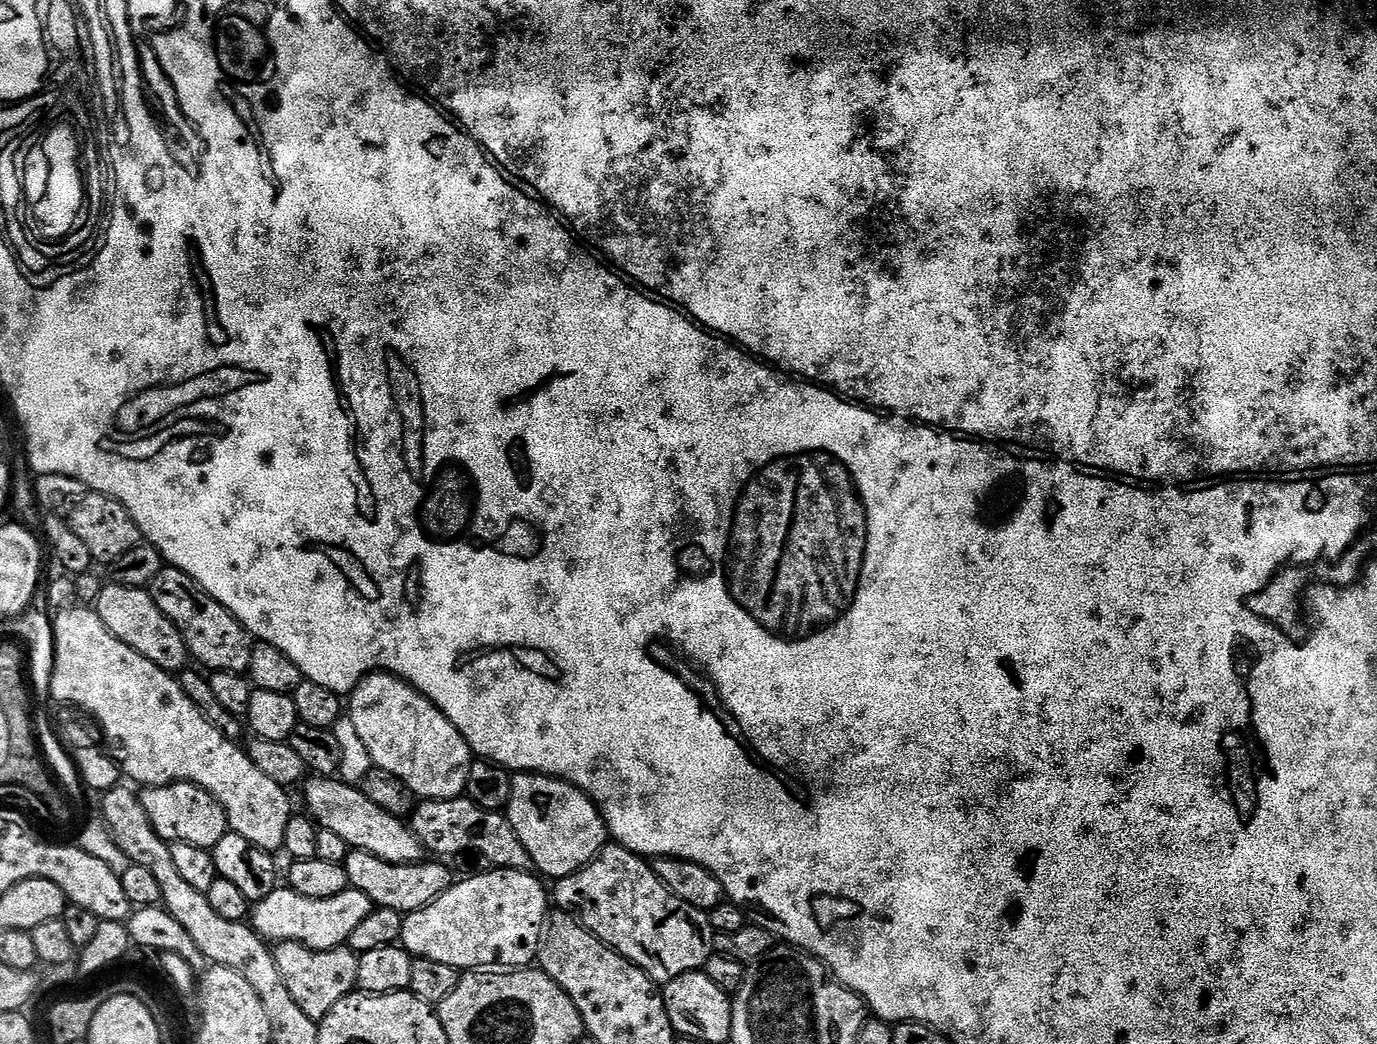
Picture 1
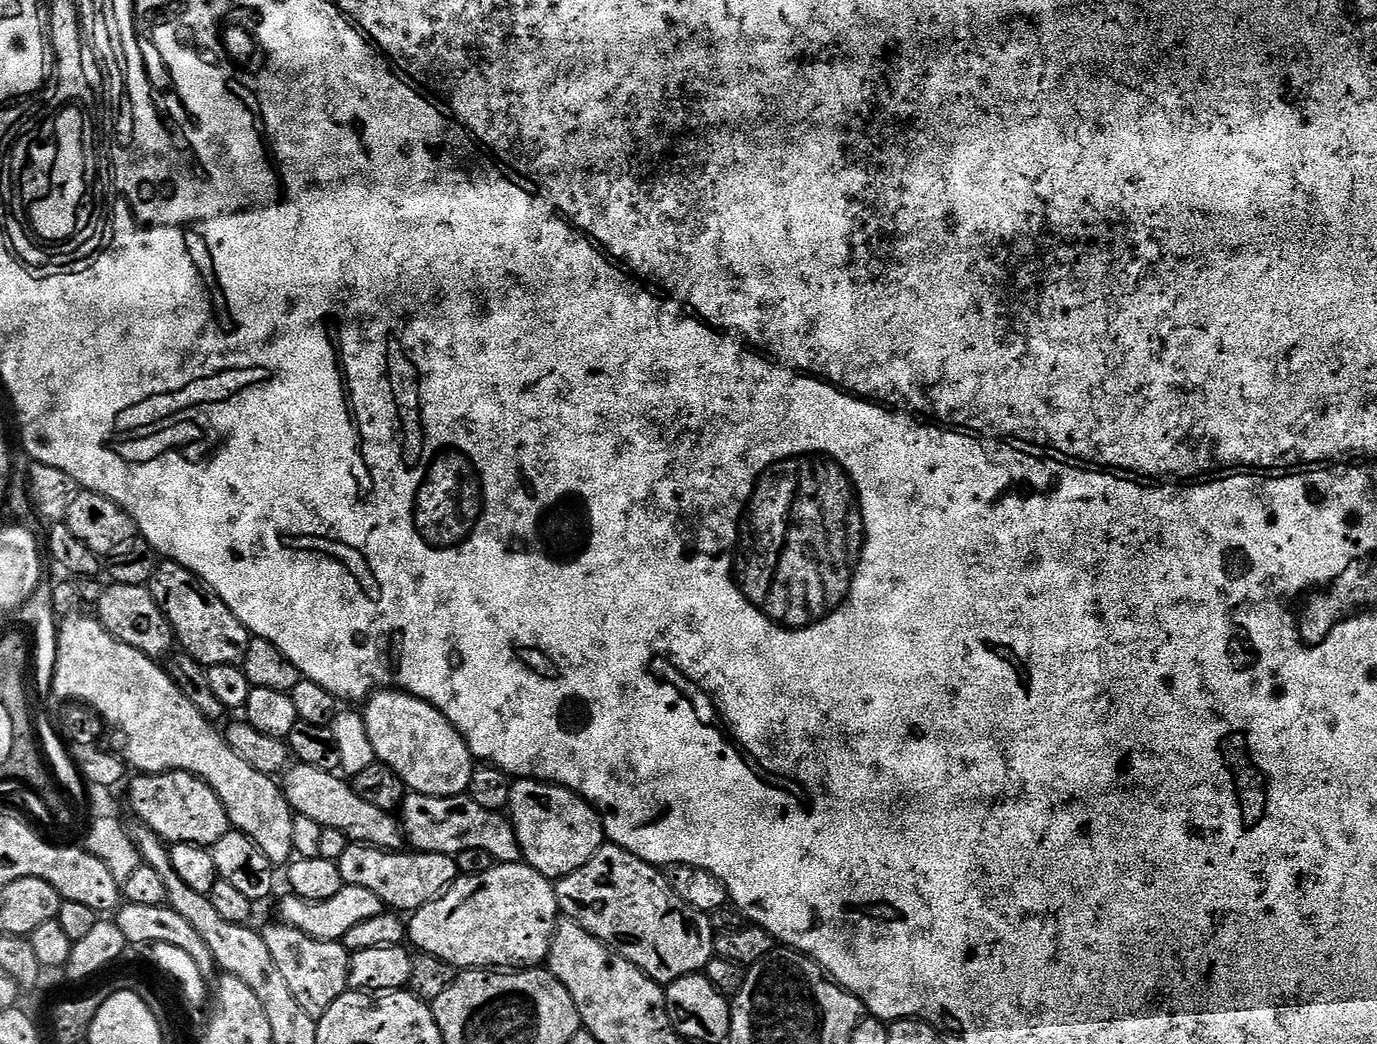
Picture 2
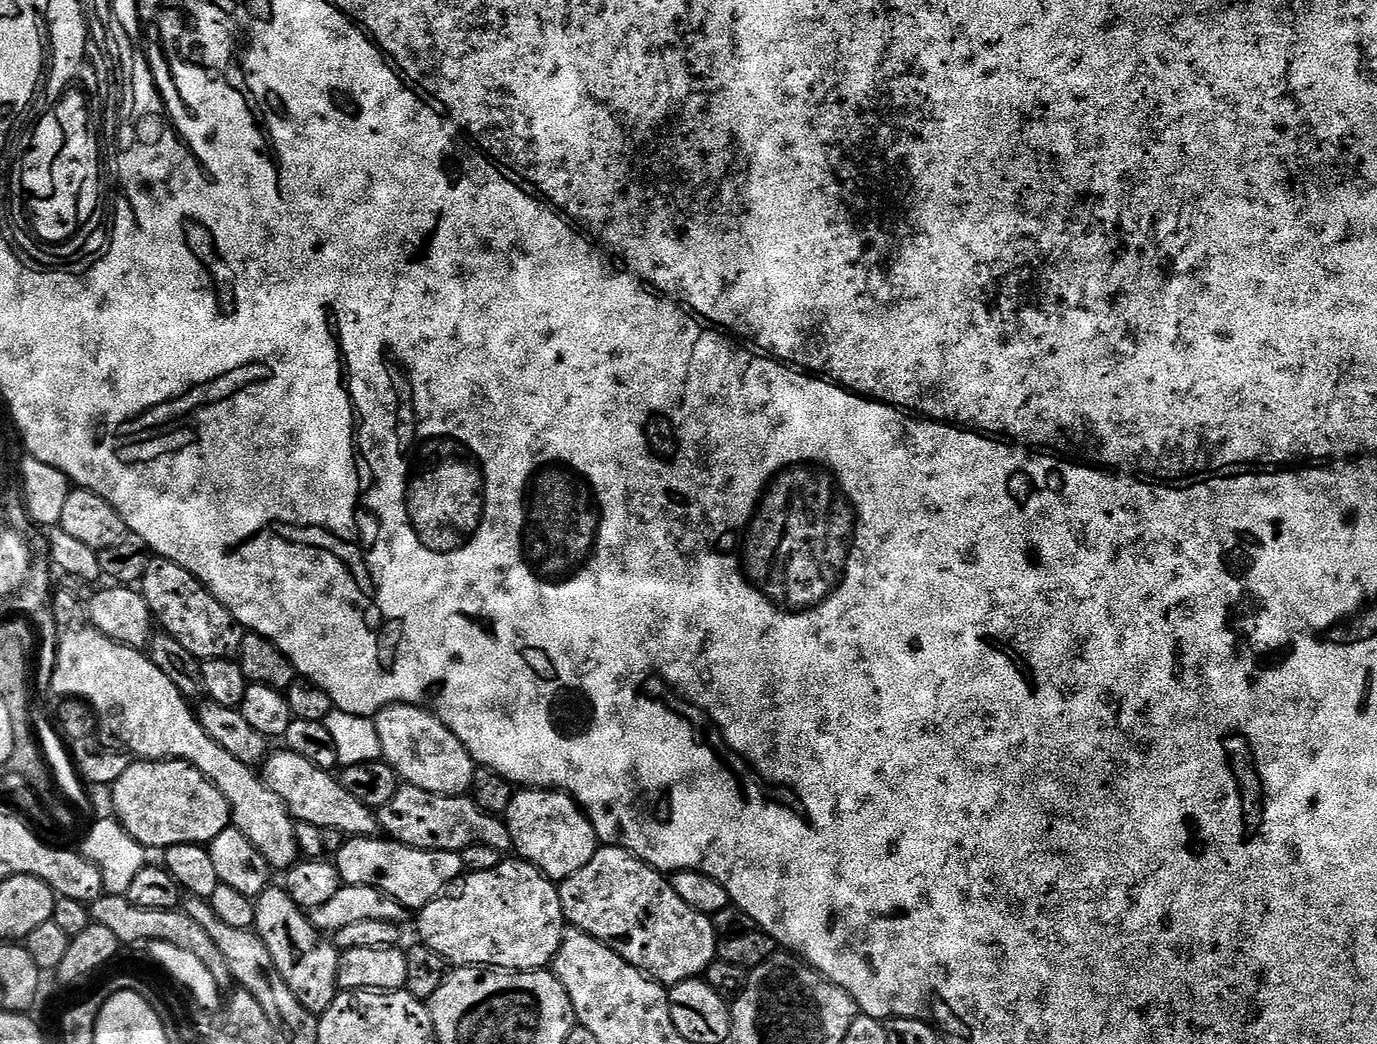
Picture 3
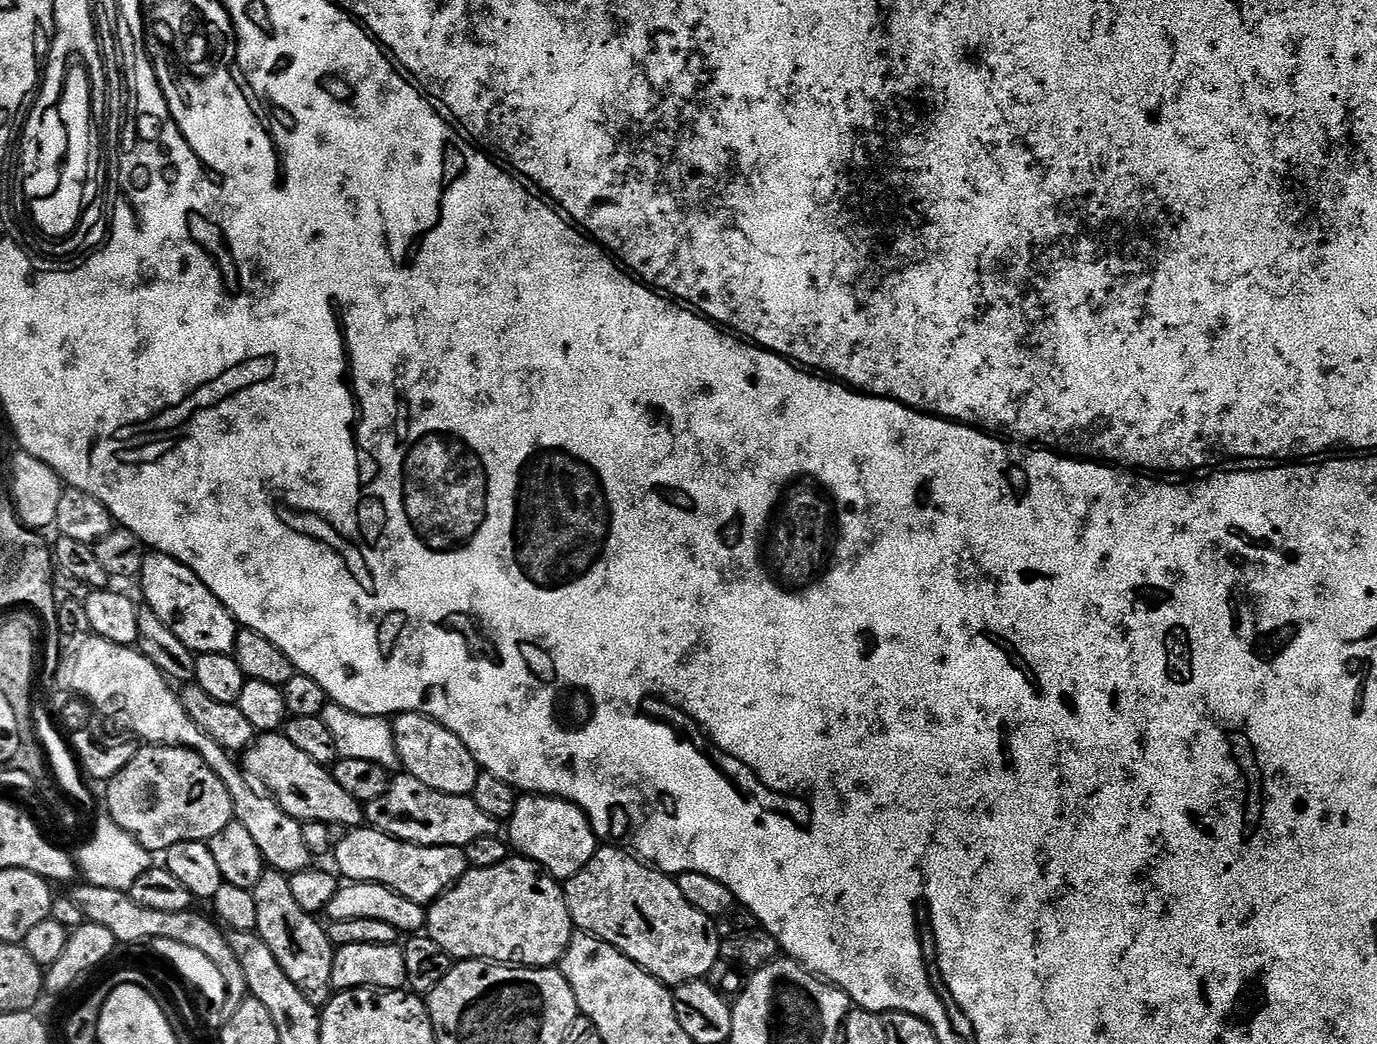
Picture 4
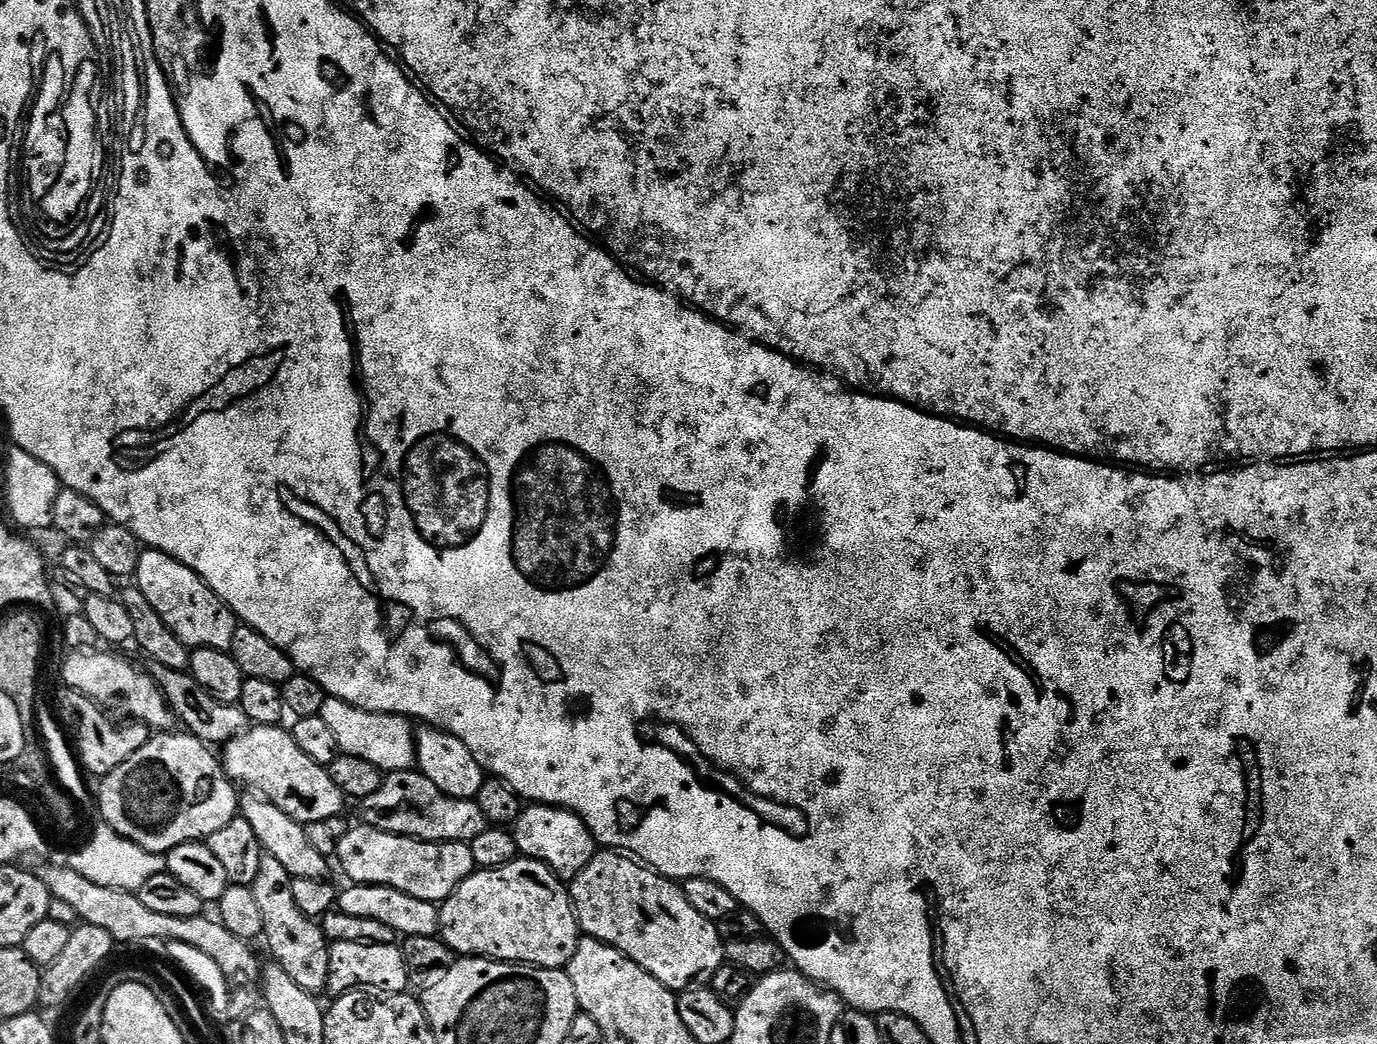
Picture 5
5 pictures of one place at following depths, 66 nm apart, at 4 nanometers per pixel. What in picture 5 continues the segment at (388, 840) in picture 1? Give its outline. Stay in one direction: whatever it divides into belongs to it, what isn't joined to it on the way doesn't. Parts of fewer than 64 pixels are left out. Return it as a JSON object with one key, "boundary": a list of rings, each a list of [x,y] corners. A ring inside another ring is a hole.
{"boundary":[[[257,724],[255,726],[250,726],[242,734],[238,734],[232,739],[228,744],[223,745],[222,748],[222,763],[224,766],[225,772],[228,773],[228,776],[232,781],[237,785],[243,786],[245,784],[245,789],[251,790],[253,793],[259,794],[268,800],[274,806],[278,806],[278,810],[282,810],[286,814],[290,814],[290,818],[294,818],[298,821],[299,824],[313,824],[314,822],[328,822],[330,818],[341,815],[345,810],[344,804],[346,805],[346,797],[342,794],[342,790],[338,790],[338,786],[334,786],[334,778],[330,778],[327,767],[323,764],[316,764],[314,758],[306,758],[306,754],[302,754],[302,750],[298,750],[298,742],[294,742],[291,731],[285,730],[280,726],[262,726]]]}

